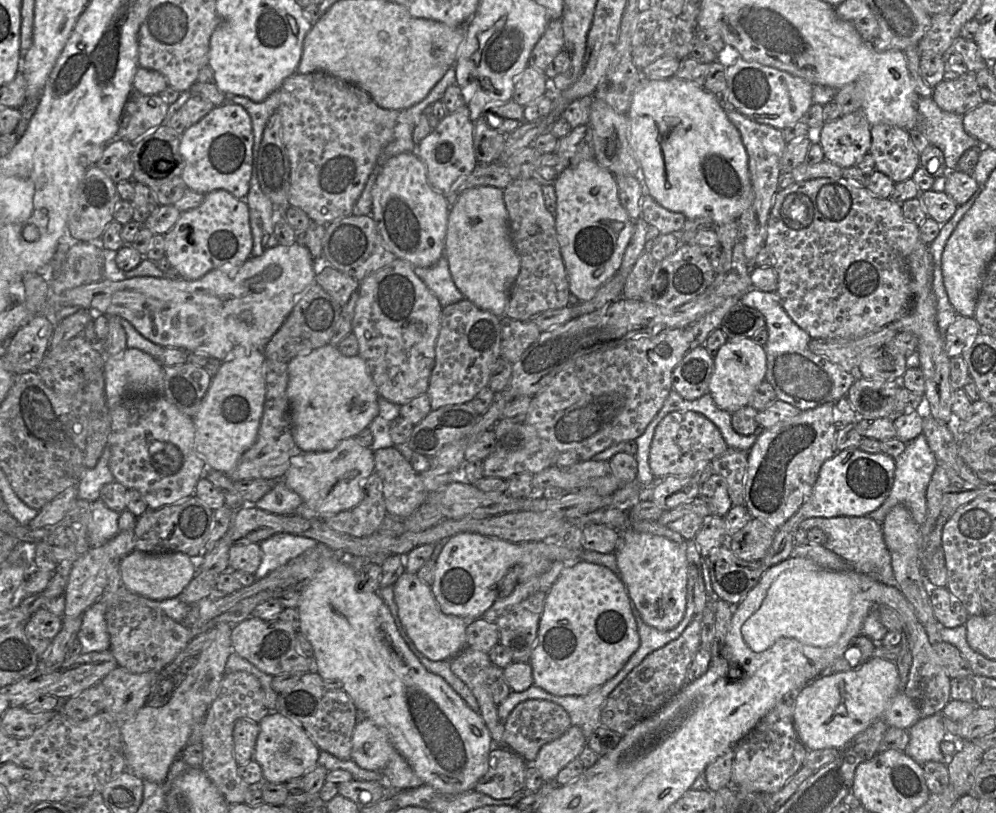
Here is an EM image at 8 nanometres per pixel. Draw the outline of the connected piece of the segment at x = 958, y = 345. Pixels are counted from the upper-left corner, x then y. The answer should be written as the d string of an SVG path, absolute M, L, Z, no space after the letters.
M956 313L955 321L943 333L946 354L950 358L961 356L979 333L980 328L974 317Z

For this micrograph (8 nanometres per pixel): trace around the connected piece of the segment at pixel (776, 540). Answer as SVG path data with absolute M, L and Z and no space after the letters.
M859 448L838 451L820 468L810 497L779 529L761 560L768 568L792 556L795 532L800 523L812 517L832 518L867 516L879 508L889 496L895 475L895 459L884 453L868 453Z

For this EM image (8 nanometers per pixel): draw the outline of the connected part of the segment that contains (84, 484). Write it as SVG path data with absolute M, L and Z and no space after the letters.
M104 448L95 467L86 469L80 478L77 489L78 498L89 501L90 503L99 499L101 488L113 481L115 478L109 467L110 448Z

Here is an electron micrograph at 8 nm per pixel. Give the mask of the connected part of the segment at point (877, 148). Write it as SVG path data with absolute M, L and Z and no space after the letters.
M886 123L871 125L870 131L871 146L869 153L874 158L875 170L887 175L894 183L911 178L920 166L920 159L909 132L904 128Z

